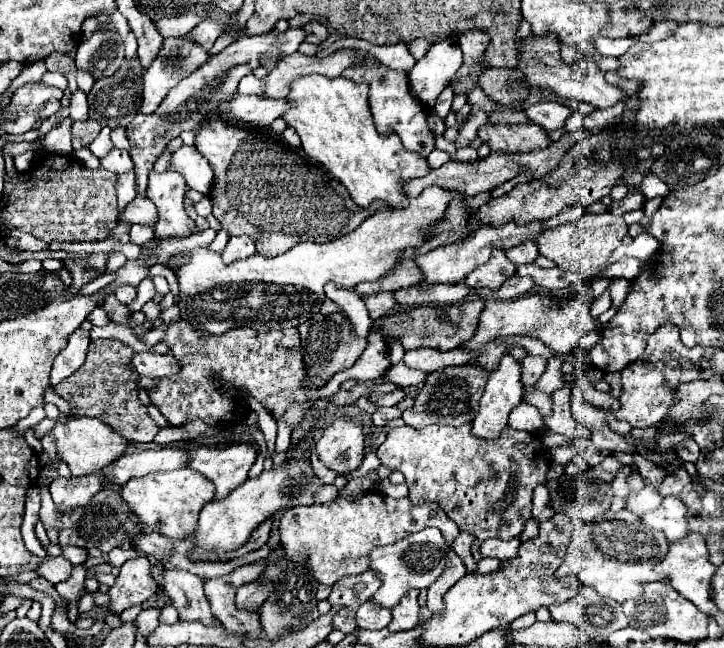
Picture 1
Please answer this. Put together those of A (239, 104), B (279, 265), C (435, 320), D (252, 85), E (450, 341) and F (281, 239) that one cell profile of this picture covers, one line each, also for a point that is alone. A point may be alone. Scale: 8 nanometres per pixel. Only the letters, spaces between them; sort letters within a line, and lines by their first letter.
A
B
C E
D
F

